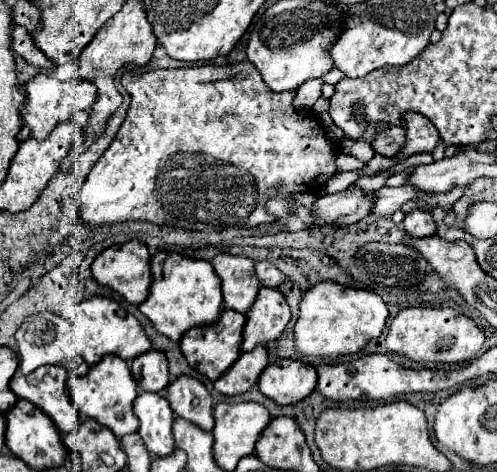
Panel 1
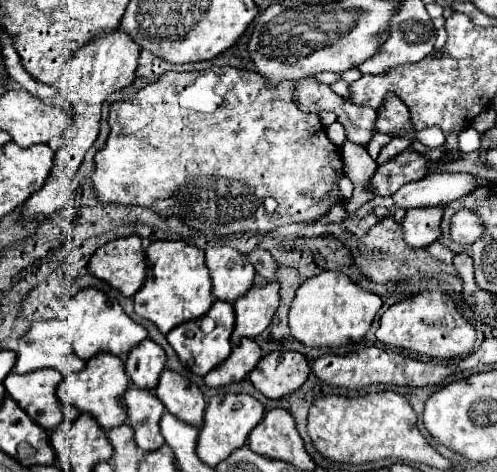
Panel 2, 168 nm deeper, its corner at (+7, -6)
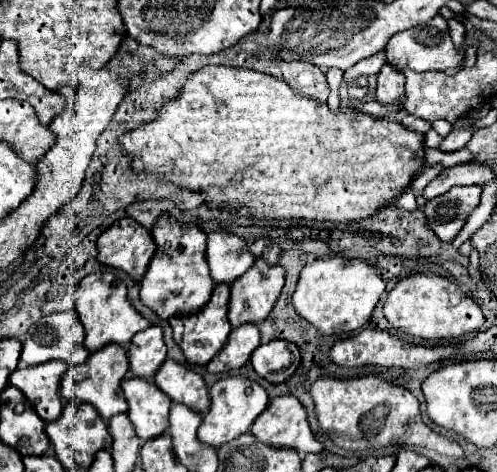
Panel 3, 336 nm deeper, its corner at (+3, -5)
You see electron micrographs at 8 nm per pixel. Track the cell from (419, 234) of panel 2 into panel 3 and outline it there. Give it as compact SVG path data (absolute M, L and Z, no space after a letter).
M481 185L453 187L447 193L427 201L425 215L429 227L441 237L441 241L453 241L465 225L471 211L479 205Z

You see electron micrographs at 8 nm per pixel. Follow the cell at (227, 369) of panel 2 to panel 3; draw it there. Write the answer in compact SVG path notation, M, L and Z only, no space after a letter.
M239 325L235 327L225 347L207 363L209 373L227 373L231 369L239 369L247 363L251 353L259 347L259 329L255 325Z

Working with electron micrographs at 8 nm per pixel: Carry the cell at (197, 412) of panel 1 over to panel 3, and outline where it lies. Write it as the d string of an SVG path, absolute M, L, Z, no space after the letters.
M165 359L165 363L155 373L155 383L175 403L189 405L199 413L205 413L209 409L211 401L203 377L173 359Z

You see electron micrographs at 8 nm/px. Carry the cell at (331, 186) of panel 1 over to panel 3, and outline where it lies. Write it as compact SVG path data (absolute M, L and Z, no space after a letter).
M385 63L377 75L377 101L379 103L397 103L397 99L405 93L405 75L393 65Z

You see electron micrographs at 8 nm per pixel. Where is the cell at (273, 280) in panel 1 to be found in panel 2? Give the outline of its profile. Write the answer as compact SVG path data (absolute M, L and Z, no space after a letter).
M255 248L255 250L247 256L247 260L255 266L255 270L257 270L259 276L263 276L263 278L269 280L269 282L275 280L275 270L277 270L277 266L275 266L275 262L273 262L273 258L271 258L271 254L269 254L267 250Z

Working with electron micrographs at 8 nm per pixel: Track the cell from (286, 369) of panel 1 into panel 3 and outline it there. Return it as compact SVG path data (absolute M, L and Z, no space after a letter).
M283 339L259 345L251 355L253 369L271 383L283 383L285 379L289 379L297 369L299 359L299 349Z

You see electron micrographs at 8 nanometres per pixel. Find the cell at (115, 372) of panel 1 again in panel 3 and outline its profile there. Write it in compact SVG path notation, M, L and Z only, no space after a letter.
M105 345L105 349L93 351L89 359L83 365L75 365L67 371L67 379L63 381L65 389L63 395L67 397L67 383L77 383L77 399L83 403L91 403L99 415L109 421L117 413L127 413L127 401L121 393L121 379L129 373L129 359L127 359L127 349L121 345Z

